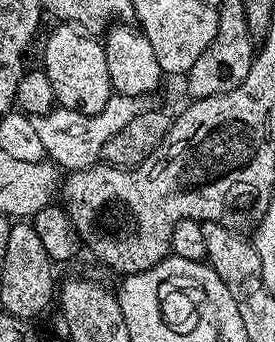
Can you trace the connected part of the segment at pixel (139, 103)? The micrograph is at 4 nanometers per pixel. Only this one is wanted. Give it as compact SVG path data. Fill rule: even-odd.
M113 95L106 103L106 107L102 107L102 111L98 111L98 115L82 115L78 111L57 107L46 115L32 118L34 135L38 135L45 154L61 170L89 169L91 165L97 164L101 160L100 152L107 140L116 135L118 131L122 131L122 127L126 127L126 123L130 123L130 119L134 119L134 115L143 113L145 108L145 102L141 98L119 95Z

